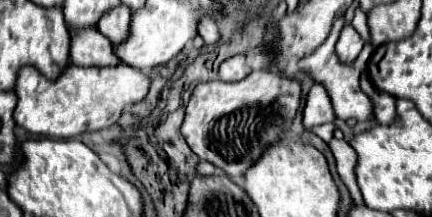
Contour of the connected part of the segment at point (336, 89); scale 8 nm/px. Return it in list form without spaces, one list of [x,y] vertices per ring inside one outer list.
[[[339,18],[339,20],[333,24],[333,28],[331,28],[329,38],[327,38],[327,40],[325,40],[325,42],[323,42],[311,56],[299,60],[297,66],[299,66],[301,72],[309,74],[311,80],[313,80],[315,84],[321,84],[321,86],[327,90],[327,94],[329,94],[329,98],[331,98],[331,106],[333,106],[337,118],[341,118],[341,120],[347,120],[347,118],[367,120],[367,118],[373,118],[373,112],[371,112],[371,100],[359,90],[359,74],[365,70],[367,60],[369,60],[369,56],[373,54],[373,48],[371,48],[369,44],[365,44],[363,52],[359,54],[359,58],[357,58],[355,62],[351,62],[351,66],[343,64],[343,62],[337,58],[337,54],[335,54],[335,42],[337,42],[339,32],[341,32],[343,26],[345,26],[345,20]]]

